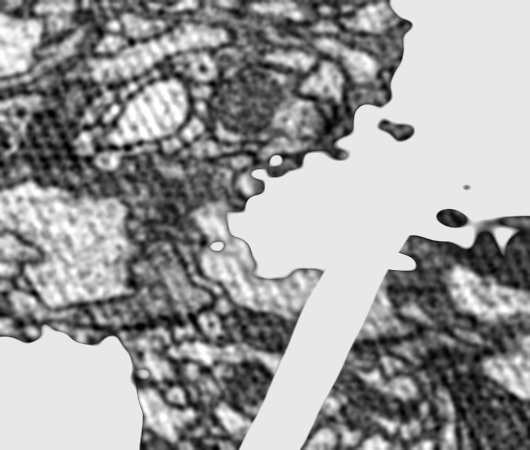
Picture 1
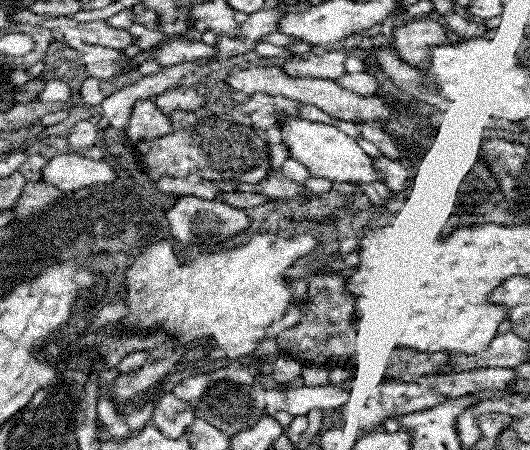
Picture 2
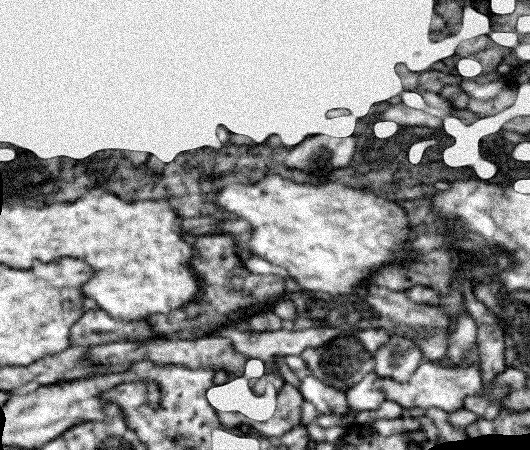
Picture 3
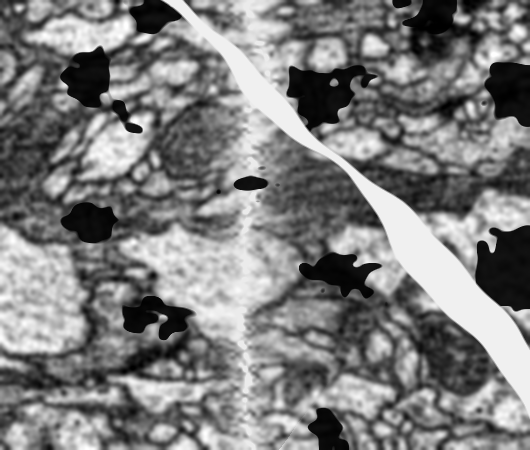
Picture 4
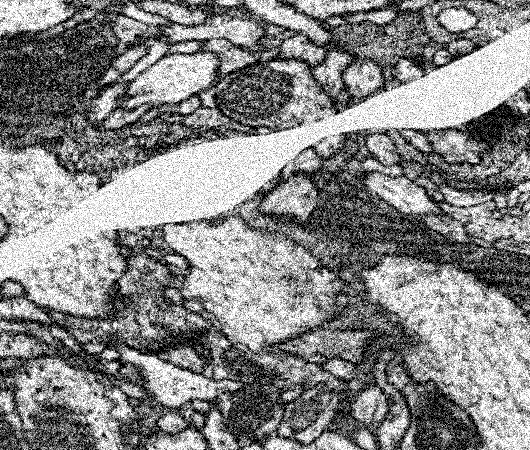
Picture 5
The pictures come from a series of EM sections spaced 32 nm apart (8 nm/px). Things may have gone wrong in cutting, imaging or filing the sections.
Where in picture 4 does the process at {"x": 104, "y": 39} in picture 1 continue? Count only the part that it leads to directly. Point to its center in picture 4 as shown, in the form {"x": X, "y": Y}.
{"x": 65, "y": 102}

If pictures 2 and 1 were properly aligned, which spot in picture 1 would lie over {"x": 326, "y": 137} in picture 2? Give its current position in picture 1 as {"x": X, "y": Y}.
{"x": 156, "y": 92}

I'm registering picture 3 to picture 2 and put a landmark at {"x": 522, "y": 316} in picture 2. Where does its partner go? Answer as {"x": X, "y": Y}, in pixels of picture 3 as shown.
{"x": 72, "y": 300}

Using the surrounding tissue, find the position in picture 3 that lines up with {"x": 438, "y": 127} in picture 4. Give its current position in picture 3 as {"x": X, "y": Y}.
{"x": 502, "y": 94}

